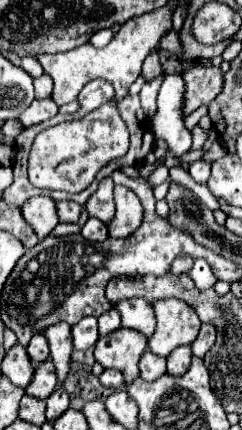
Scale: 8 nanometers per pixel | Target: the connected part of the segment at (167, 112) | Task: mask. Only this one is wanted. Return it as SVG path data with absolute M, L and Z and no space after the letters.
M168 74L158 92L158 110L152 118L152 132L164 140L174 156L182 156L192 148L192 130L184 124L184 92L186 84L180 74Z

